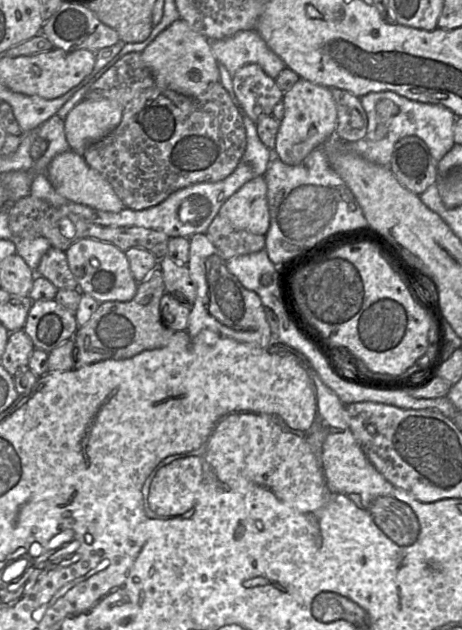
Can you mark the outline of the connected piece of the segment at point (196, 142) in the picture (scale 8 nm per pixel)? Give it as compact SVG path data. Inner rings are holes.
M131 52L96 78L83 100L102 99L118 102L123 111L122 119L110 134L89 145L83 157L92 169L109 182L126 208L150 208L182 188L202 182L221 181L236 169L244 154L246 132L242 117L219 81L210 84L199 96L186 96L158 86L141 53Z

